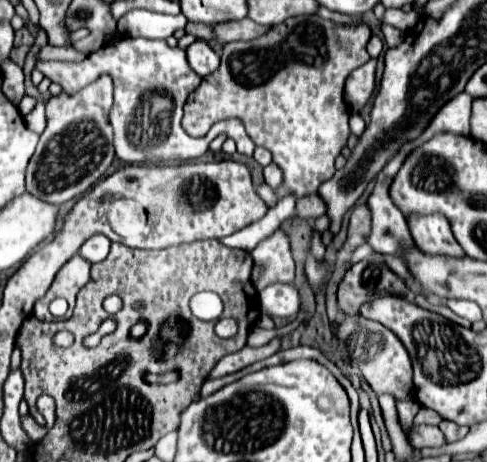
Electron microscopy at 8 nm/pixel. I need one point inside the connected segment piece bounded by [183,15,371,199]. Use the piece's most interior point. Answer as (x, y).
(287, 86)

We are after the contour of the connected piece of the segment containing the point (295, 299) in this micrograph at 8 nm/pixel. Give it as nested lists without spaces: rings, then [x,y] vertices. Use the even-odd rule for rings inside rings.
[[[273,283],[259,293],[261,313],[269,317],[293,317],[299,311],[299,293],[293,285]]]

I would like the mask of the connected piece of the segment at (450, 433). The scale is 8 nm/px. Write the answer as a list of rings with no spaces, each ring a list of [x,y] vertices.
[[[441,421],[439,429],[443,431],[447,443],[455,443],[455,441],[463,439],[463,437],[469,433],[469,427],[459,427],[459,425],[453,425],[453,423],[449,423],[449,421]]]

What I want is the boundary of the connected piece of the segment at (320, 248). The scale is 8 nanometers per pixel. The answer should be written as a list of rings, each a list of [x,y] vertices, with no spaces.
[[[314,229],[311,245],[311,253],[313,253],[315,259],[319,259],[319,261],[323,259],[326,252],[326,247],[322,243],[321,234],[316,232]]]

